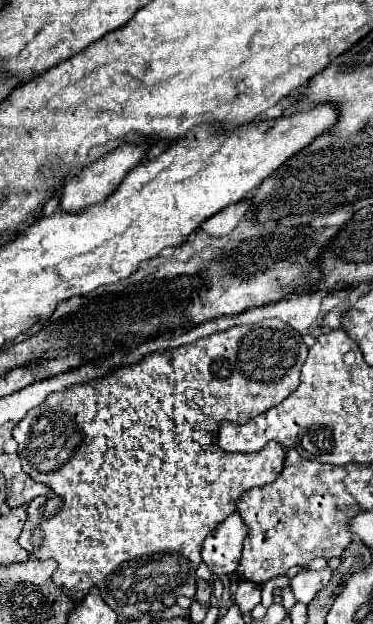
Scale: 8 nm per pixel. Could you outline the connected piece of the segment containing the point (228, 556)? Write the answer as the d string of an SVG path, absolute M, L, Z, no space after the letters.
M234 512L212 530L202 544L202 560L216 576L228 576L238 568L246 526Z

